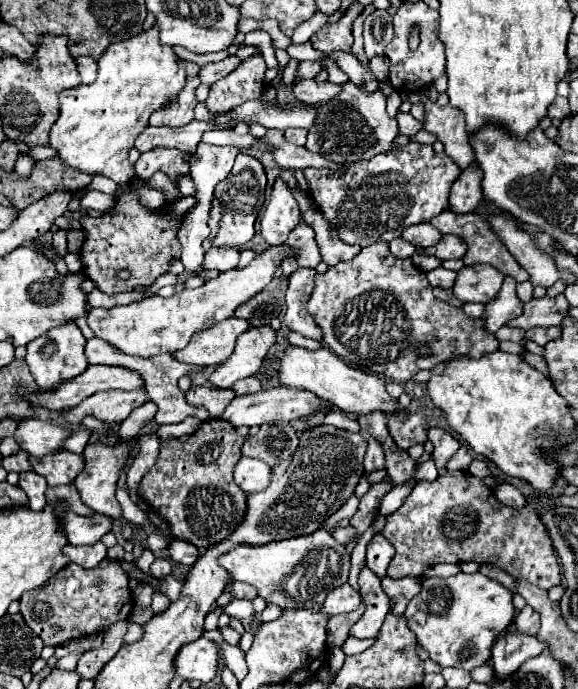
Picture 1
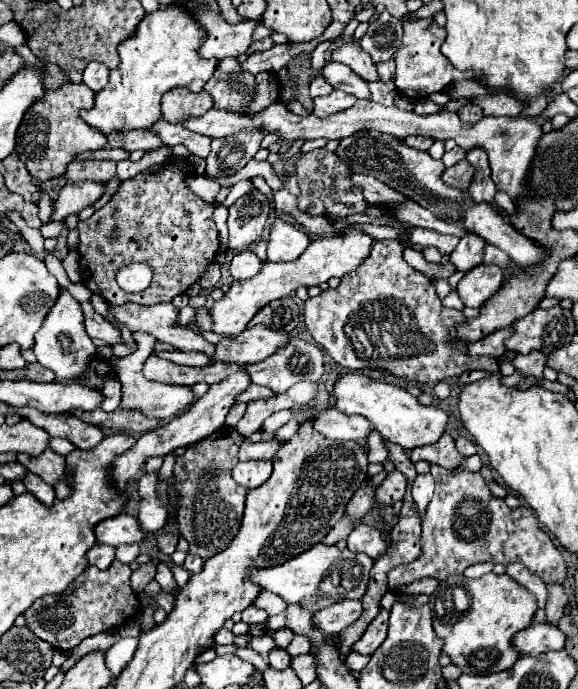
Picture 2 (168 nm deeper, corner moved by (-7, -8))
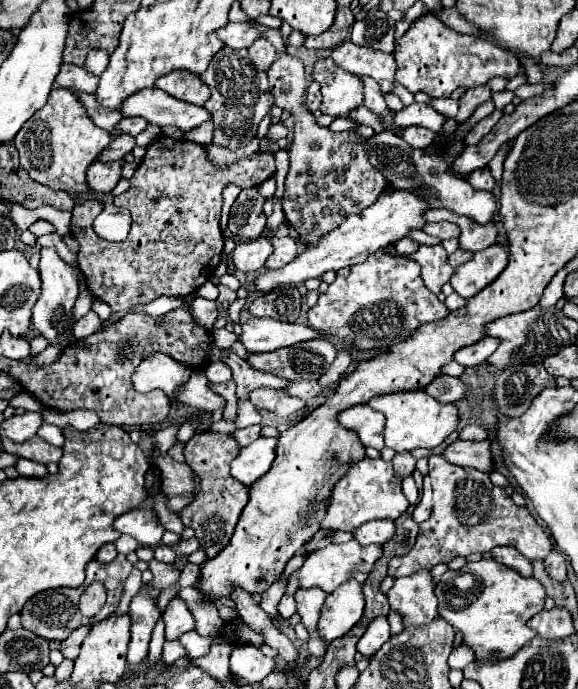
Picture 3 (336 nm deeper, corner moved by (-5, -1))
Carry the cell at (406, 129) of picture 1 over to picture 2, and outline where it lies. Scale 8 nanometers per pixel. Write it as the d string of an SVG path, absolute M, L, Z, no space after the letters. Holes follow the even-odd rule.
M408 136L408 138L404 138L404 144L418 148L418 150L428 150L434 144L434 140L428 136Z

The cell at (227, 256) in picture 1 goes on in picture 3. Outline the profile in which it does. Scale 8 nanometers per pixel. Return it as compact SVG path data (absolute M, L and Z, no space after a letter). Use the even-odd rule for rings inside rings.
M268 239L246 241L234 249L232 261L234 261L236 269L240 269L244 273L254 273L266 265L266 259L270 255L272 255L272 243Z

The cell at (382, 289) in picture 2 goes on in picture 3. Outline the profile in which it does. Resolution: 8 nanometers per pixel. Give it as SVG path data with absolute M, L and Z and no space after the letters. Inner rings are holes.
M386 247L372 253L368 261L344 267L336 275L336 281L326 293L320 293L318 303L308 311L308 321L318 333L334 337L354 351L388 351L420 325L438 321L450 313L448 307L426 289L420 277L420 265L404 255L390 253Z

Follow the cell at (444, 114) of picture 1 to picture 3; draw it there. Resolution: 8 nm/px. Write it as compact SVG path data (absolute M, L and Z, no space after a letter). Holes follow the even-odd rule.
M486 85L468 89L468 91L460 97L460 101L458 101L458 103L460 103L460 109L458 109L456 121L466 121L466 119L474 113L474 109L476 109L478 105L490 101L490 95L492 95L492 91L490 91Z

